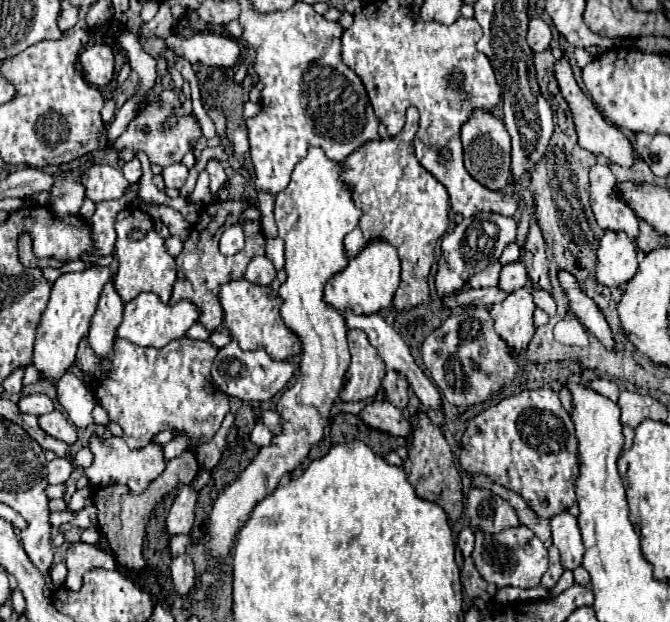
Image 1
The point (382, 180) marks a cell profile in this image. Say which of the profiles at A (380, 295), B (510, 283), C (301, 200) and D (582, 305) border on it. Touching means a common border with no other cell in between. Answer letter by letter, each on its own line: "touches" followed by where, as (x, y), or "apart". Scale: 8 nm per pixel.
A: touches (397, 257)
B: apart
C: touches (350, 192)
D: apart

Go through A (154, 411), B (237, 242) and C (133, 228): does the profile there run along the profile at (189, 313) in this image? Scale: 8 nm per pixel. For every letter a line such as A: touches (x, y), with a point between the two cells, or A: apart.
A: touches (148, 346)
B: apart
C: touches (147, 292)

